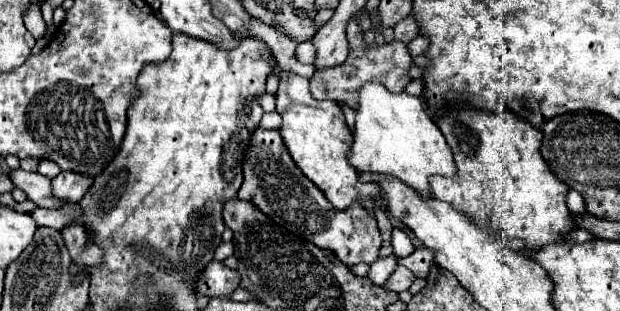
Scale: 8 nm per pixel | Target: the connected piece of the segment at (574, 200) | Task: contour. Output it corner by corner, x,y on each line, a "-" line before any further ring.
573,188
567,194
567,206
571,212
585,212
584,200
579,196
579,192

